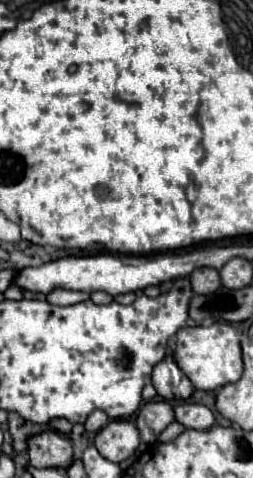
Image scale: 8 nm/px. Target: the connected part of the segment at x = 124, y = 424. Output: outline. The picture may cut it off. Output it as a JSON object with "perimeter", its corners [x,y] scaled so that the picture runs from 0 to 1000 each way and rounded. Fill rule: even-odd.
{"perimeter":[[[443,879],[387,904],[372,933],[411,958],[443,967],[482,967],[538,946],[538,937],[553,933],[553,912],[522,883]]]}

